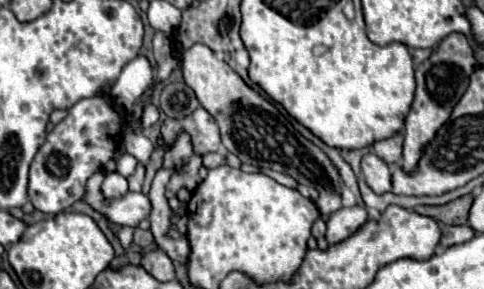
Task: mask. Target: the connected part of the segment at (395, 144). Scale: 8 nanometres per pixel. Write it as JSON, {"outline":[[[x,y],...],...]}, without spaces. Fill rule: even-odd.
{"outline":[[[396,134],[396,136],[388,138],[388,140],[376,142],[376,144],[372,146],[372,150],[374,150],[374,154],[380,156],[386,164],[396,164],[396,162],[400,162],[400,158],[402,158],[402,142],[404,142],[402,134]]]}

